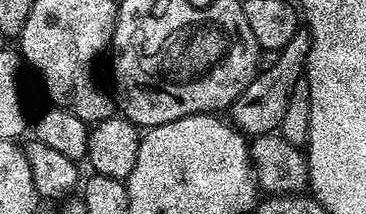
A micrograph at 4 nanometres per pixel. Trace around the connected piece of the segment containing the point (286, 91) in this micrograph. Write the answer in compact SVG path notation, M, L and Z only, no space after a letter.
M297 29L294 37L286 41L284 50L275 56L272 68L261 70L242 89L242 93L232 102L230 108L230 122L233 127L237 127L246 137L254 135L271 135L279 132L284 126L287 106L290 105L291 94L294 93L295 86L300 83L306 71L308 54L312 48L312 38L308 36L307 30Z

